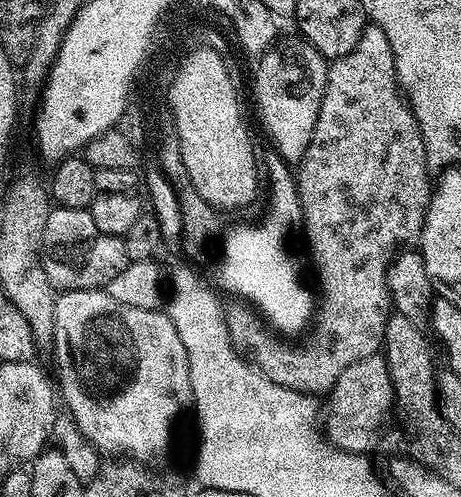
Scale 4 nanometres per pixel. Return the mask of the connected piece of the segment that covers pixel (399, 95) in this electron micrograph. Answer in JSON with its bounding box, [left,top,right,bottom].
[225,25,433,397]

